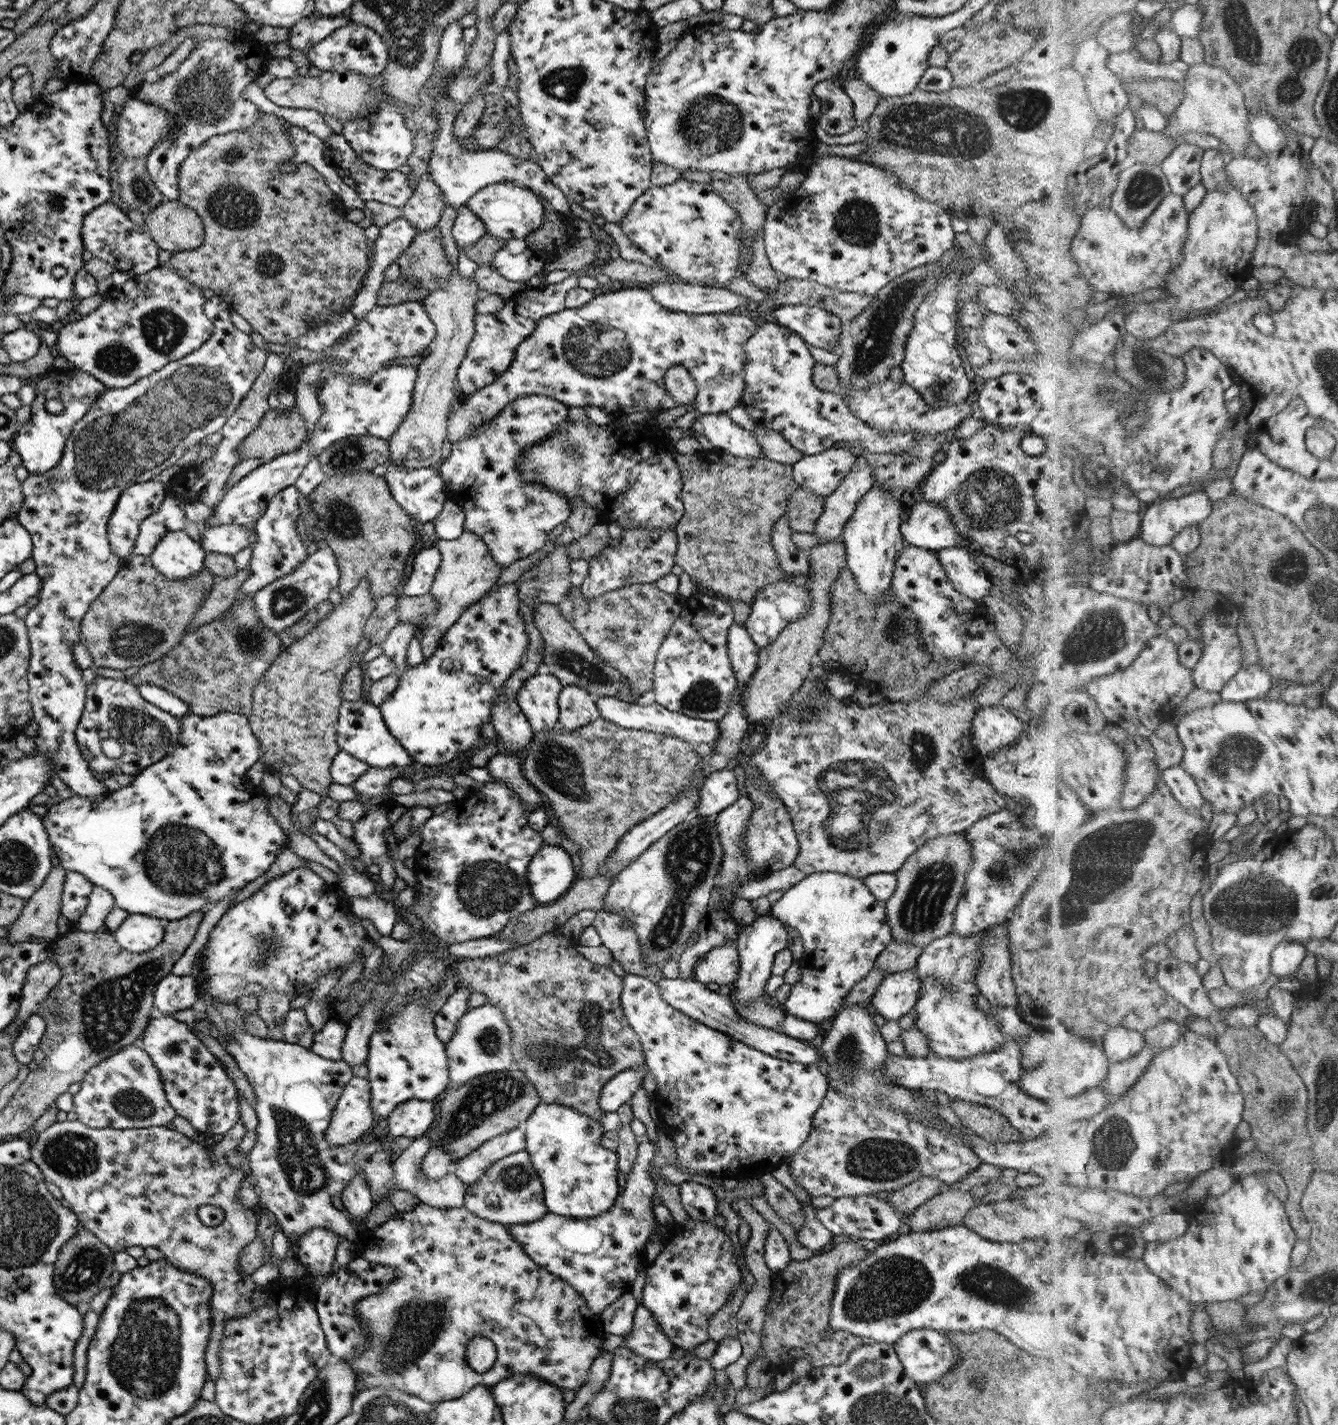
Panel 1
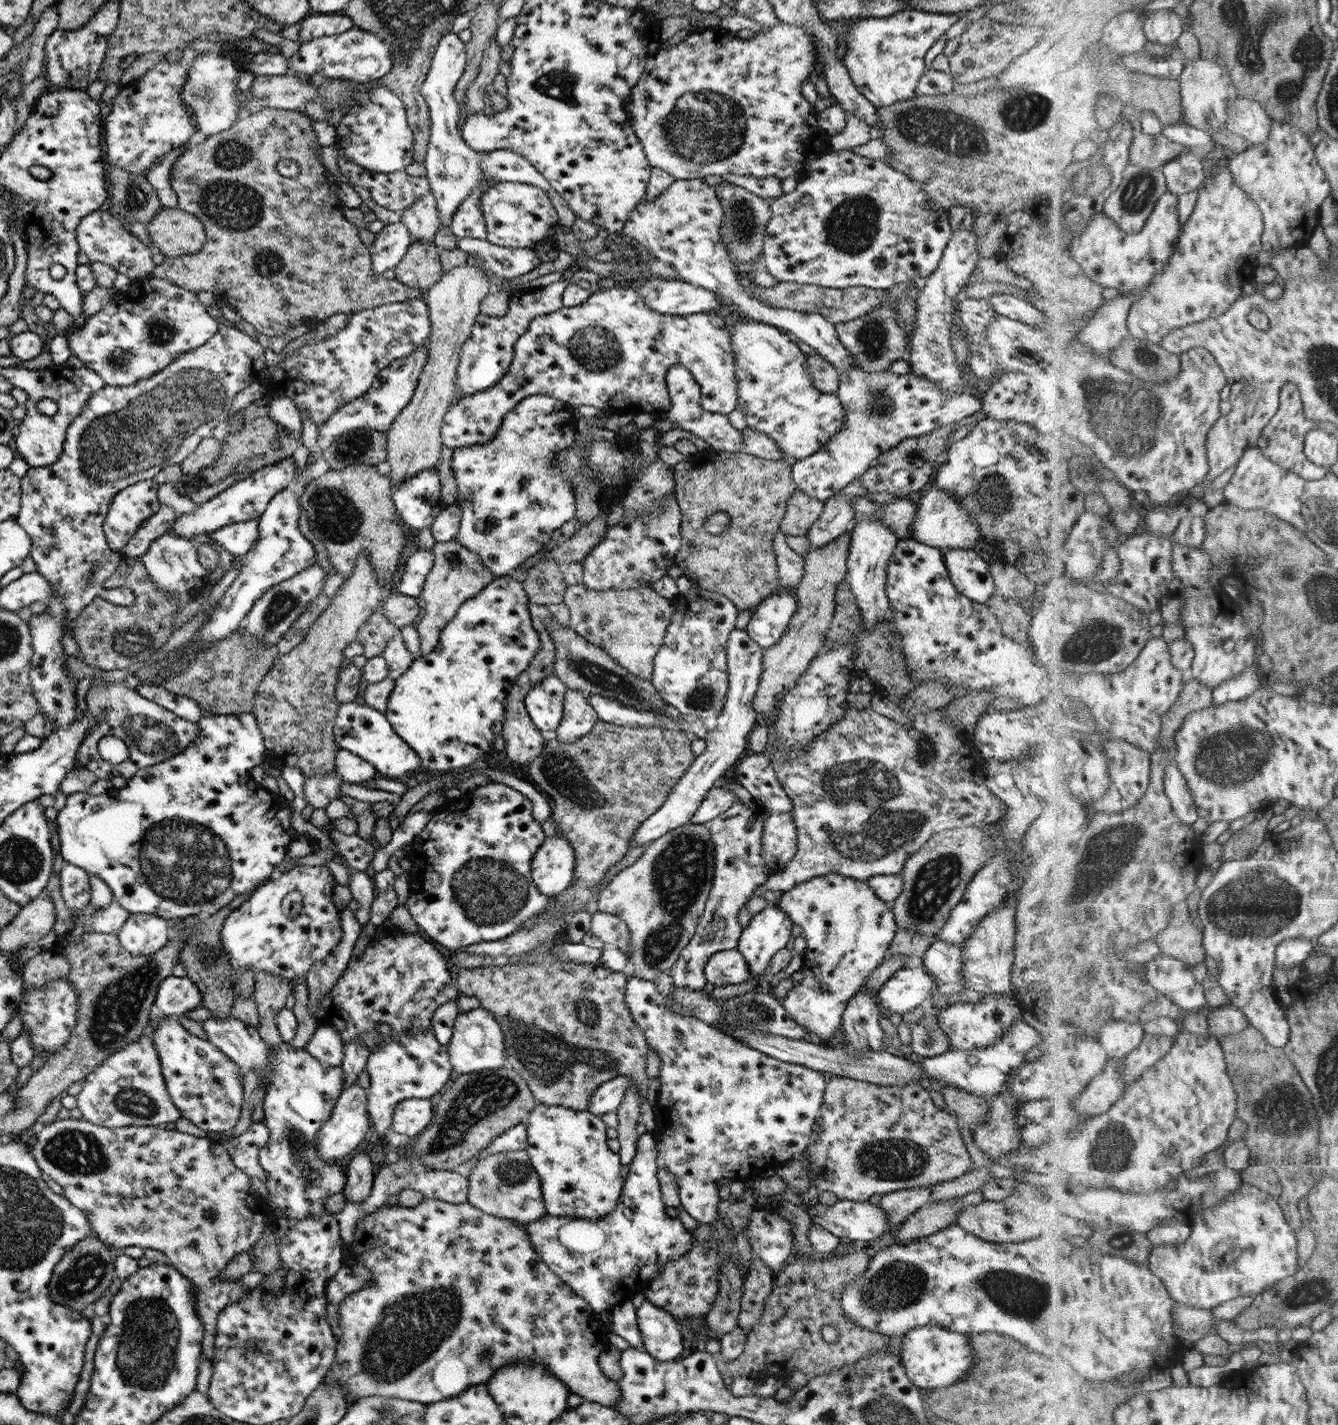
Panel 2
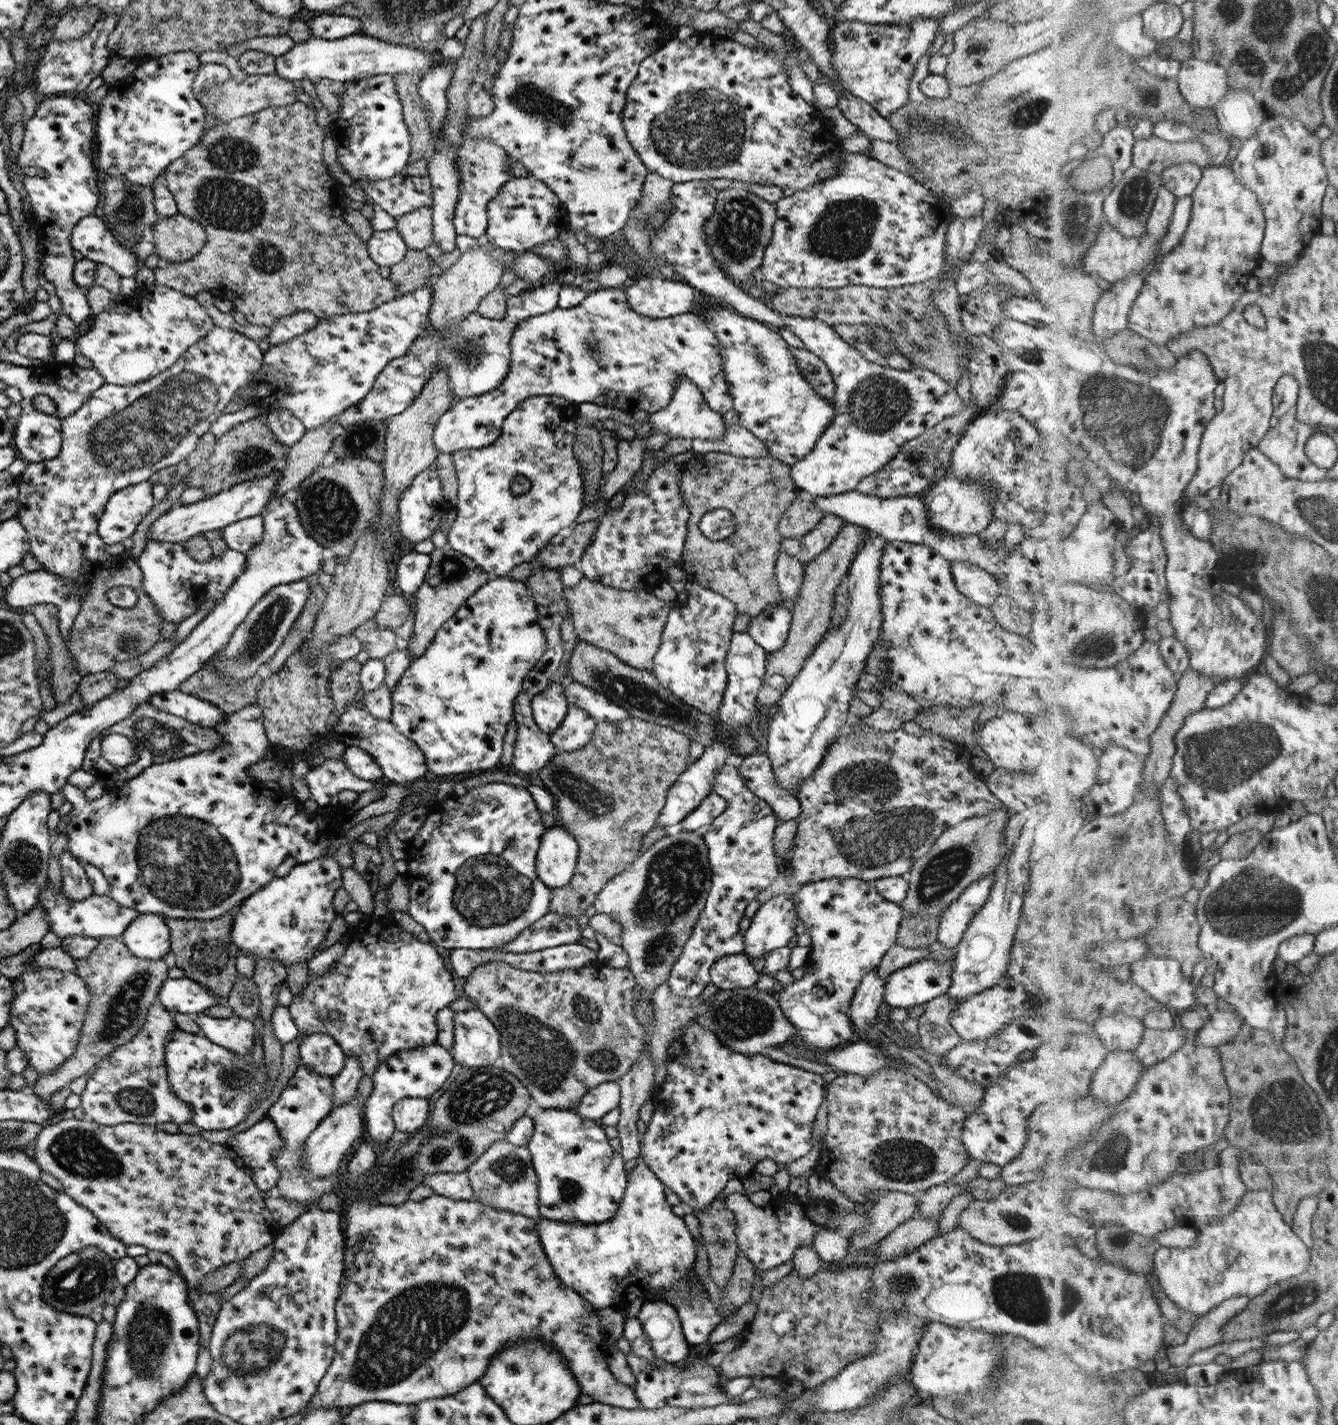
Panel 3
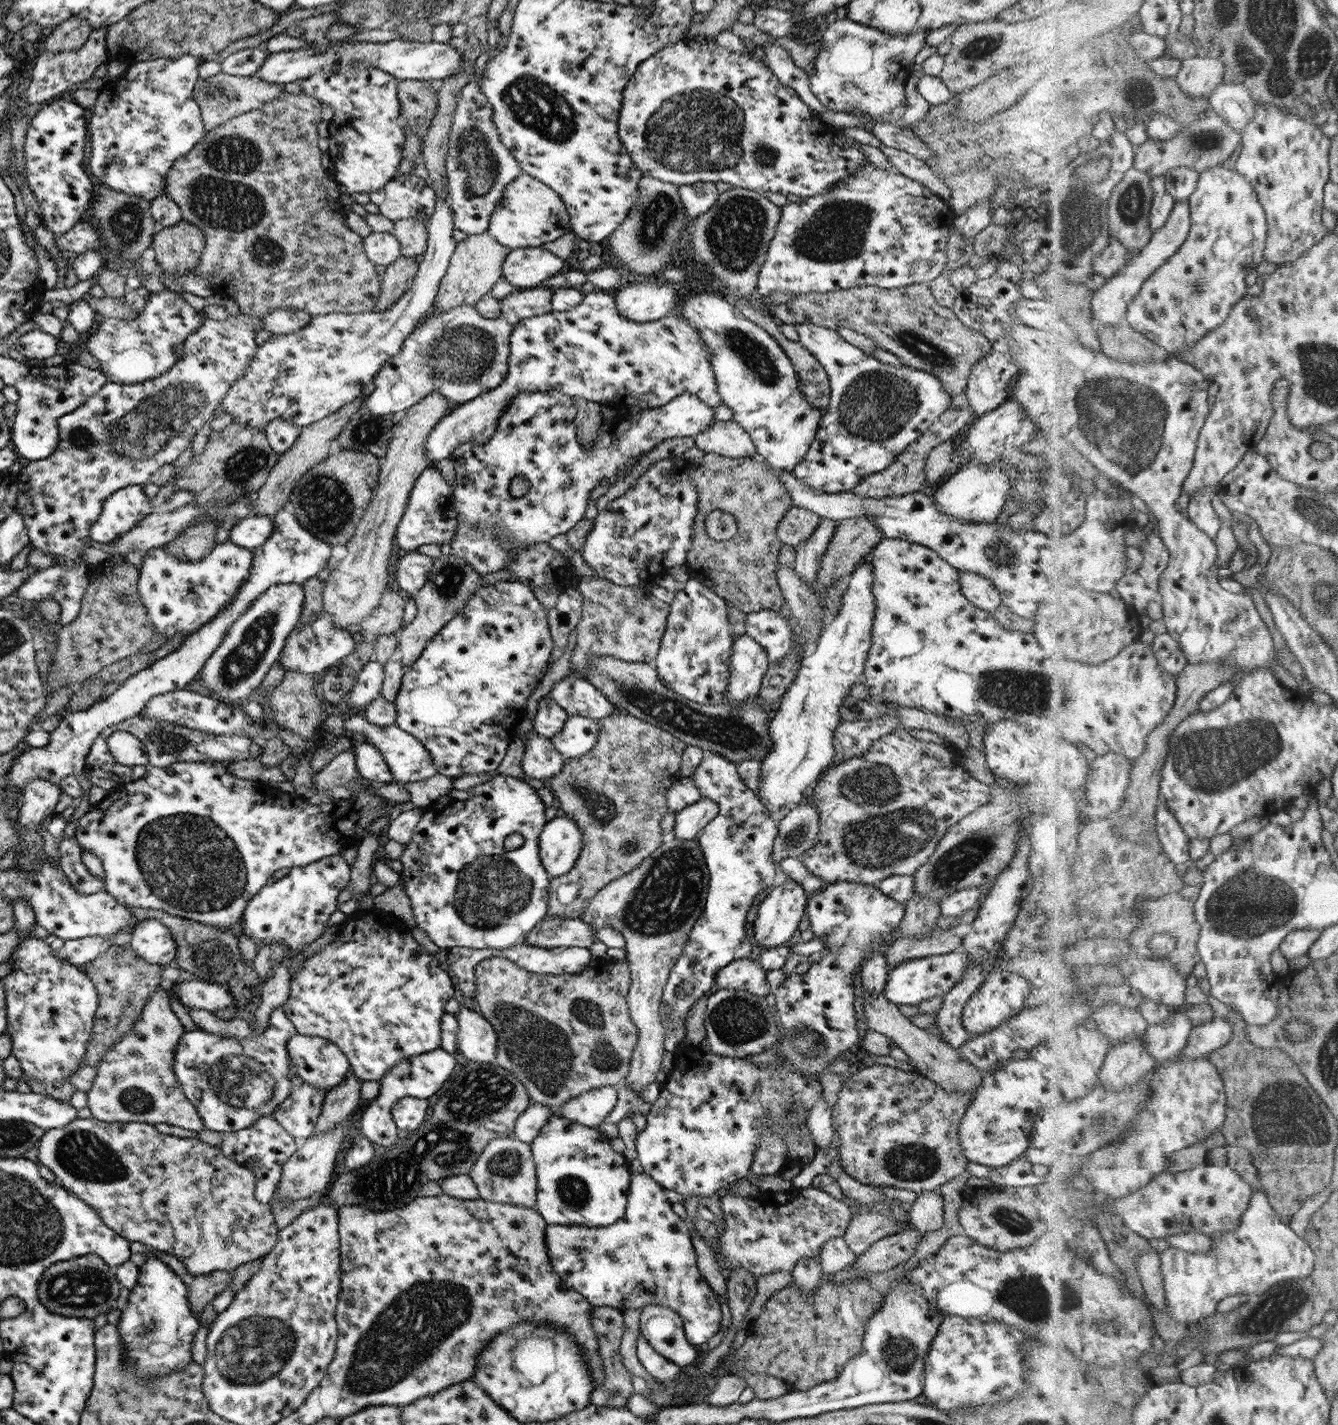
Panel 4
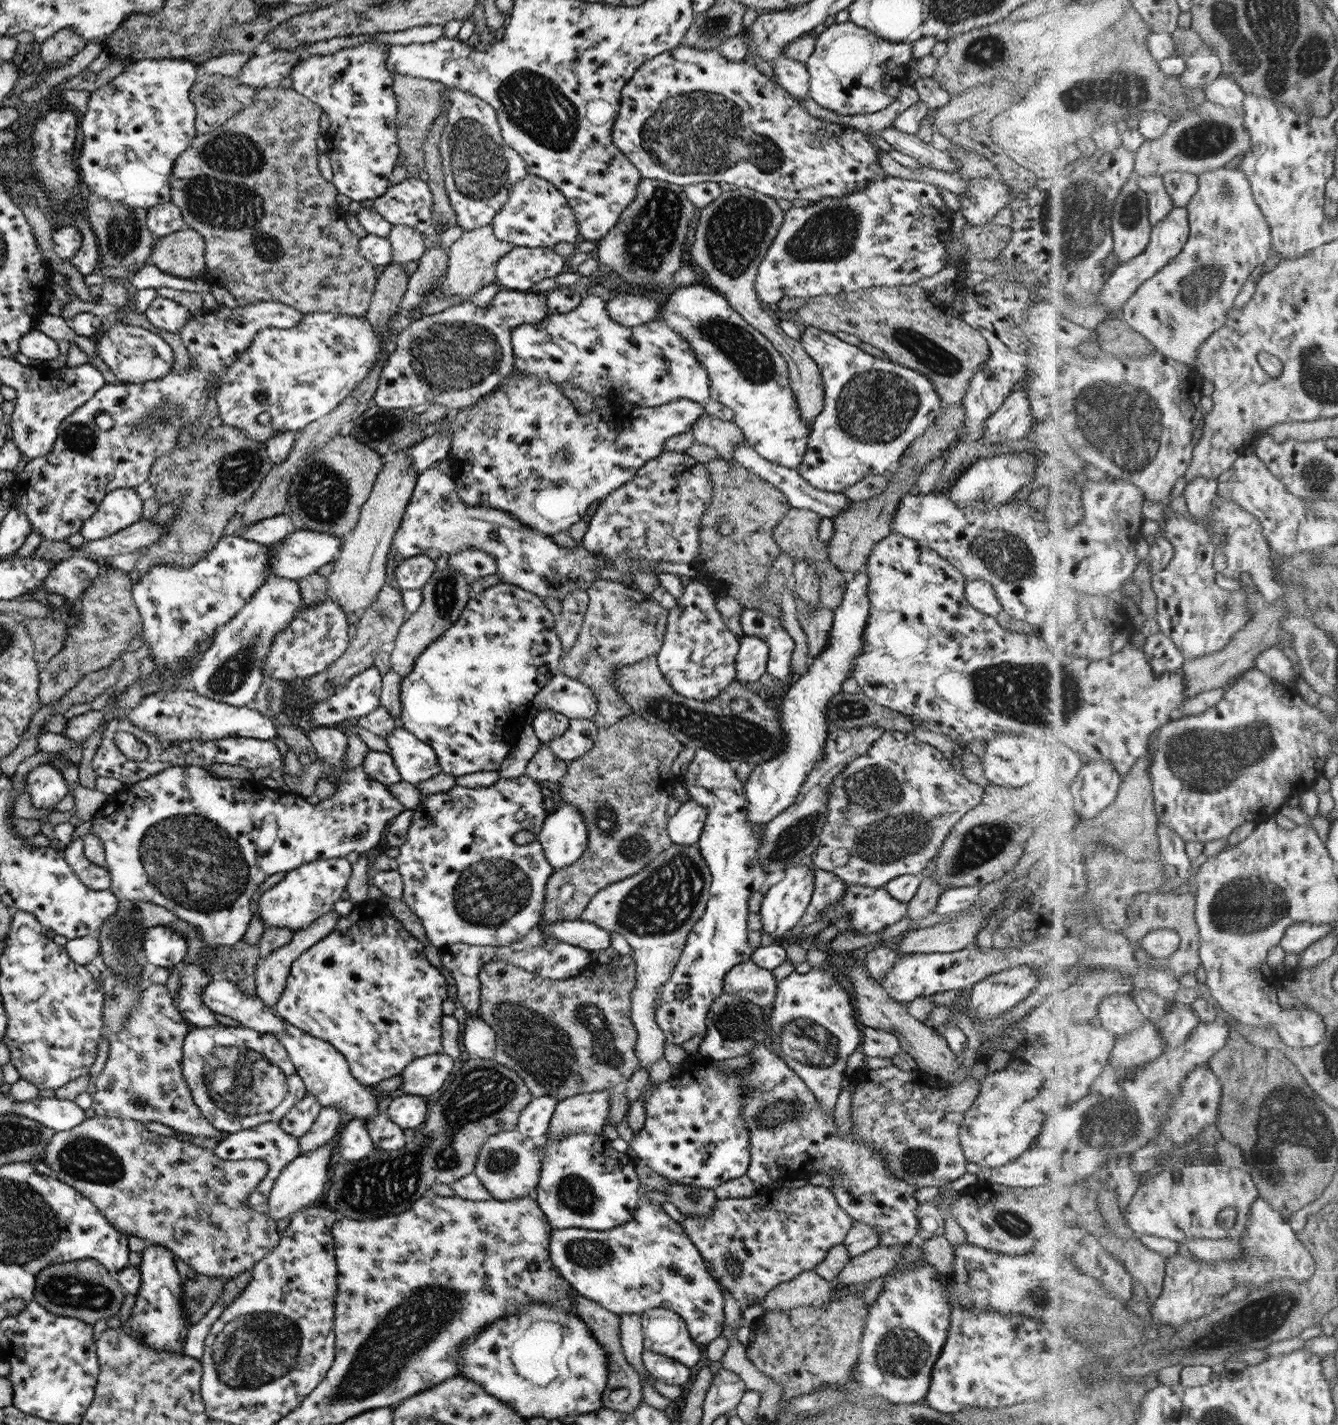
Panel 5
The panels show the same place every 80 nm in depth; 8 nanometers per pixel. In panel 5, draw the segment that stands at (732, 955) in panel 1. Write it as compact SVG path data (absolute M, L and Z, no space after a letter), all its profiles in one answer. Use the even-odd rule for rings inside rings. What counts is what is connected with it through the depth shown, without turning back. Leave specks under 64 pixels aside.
M749 960L731 966L723 975L722 992L736 994L738 999L752 1002L753 1006L757 1006L761 1011L767 1011L768 1014L772 1008L775 989L775 979L771 975L771 971L759 968Z

